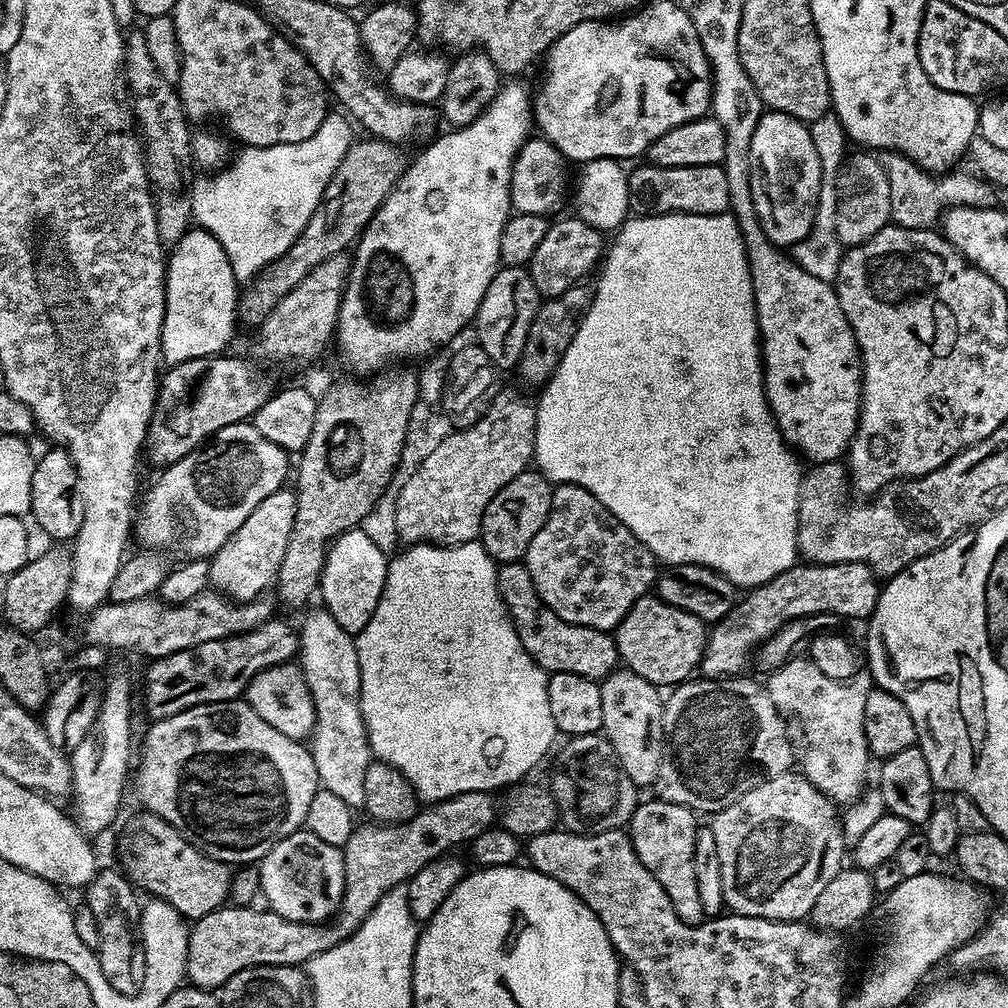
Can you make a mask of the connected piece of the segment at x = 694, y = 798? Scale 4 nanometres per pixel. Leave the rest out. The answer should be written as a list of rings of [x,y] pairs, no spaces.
[[[748,674],[723,678],[692,678],[685,683],[675,685],[669,692],[672,693],[667,693],[664,701],[664,753],[662,754],[662,766],[658,766],[658,774],[654,785],[655,795],[659,799],[681,804],[691,808],[697,814],[703,814],[703,812],[715,814],[721,812],[726,806],[730,806],[738,798],[742,798],[742,794],[746,794],[751,788],[761,784],[763,780],[768,780],[771,776],[781,776],[781,774],[793,767],[794,744],[790,739],[789,725],[786,723],[785,717],[781,716],[774,706],[767,687],[761,681],[759,684],[758,681],[751,680]]]

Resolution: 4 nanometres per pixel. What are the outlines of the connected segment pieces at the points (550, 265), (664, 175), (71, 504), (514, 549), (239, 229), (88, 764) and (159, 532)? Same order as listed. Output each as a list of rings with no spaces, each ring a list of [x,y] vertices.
[[[579,218],[572,220],[560,220],[549,223],[546,230],[546,238],[542,238],[538,250],[534,250],[534,258],[530,265],[530,271],[534,278],[534,286],[540,291],[541,297],[557,296],[566,289],[573,288],[585,278],[597,271],[602,257],[606,252],[605,233],[588,225]]]
[[[645,163],[644,168],[628,172],[629,209],[637,216],[661,216],[667,212],[693,212],[694,214],[718,214],[729,211],[730,190],[726,186],[726,174],[718,164],[710,166],[674,166],[659,168]]]
[[[52,446],[44,457],[41,455],[37,459],[30,482],[30,506],[31,519],[36,519],[37,526],[52,539],[52,542],[75,541],[78,530],[82,530],[84,499],[80,493],[80,479],[76,473],[76,466],[67,448]]]
[[[525,470],[522,474],[510,478],[510,482],[506,482],[506,486],[502,486],[502,490],[498,490],[494,498],[490,498],[490,506],[486,506],[486,514],[482,514],[478,539],[493,560],[500,564],[523,561],[530,542],[534,542],[534,534],[542,530],[550,514],[552,490],[553,485],[543,472]]]
[[[336,110],[329,111],[322,126],[318,126],[318,130],[314,130],[314,134],[306,138],[306,142],[275,144],[265,148],[241,147],[236,161],[234,156],[231,163],[215,173],[217,176],[213,180],[204,176],[197,184],[195,181],[191,185],[193,221],[222,244],[238,281],[247,282],[257,276],[279,256],[286,254],[298,234],[302,234],[306,222],[310,222],[310,214],[314,214],[314,210],[323,200],[326,186],[334,170],[338,170],[338,162],[342,162],[346,150],[350,150],[354,143],[352,128],[354,129],[353,121],[347,115]]]
[[[116,672],[112,677],[103,681],[104,693],[100,699],[100,709],[96,715],[94,726],[82,738],[77,748],[71,749],[70,763],[72,765],[72,790],[70,800],[76,803],[74,819],[77,826],[89,838],[96,838],[99,832],[107,830],[116,811],[120,808],[120,798],[124,794],[124,782],[129,781],[130,768],[128,772],[128,758],[133,757],[134,744],[132,748],[132,680],[124,672]]]
[[[245,422],[243,424],[231,424],[222,430],[218,430],[210,439],[205,440],[199,448],[196,448],[190,454],[186,454],[186,458],[182,458],[178,462],[167,465],[163,469],[164,472],[156,480],[156,485],[149,490],[148,493],[143,493],[142,504],[144,500],[144,513],[139,513],[138,523],[134,528],[135,539],[140,539],[145,549],[148,550],[173,550],[177,548],[181,552],[181,557],[189,560],[198,560],[201,558],[212,557],[218,549],[226,542],[226,538],[230,538],[230,534],[234,534],[234,530],[238,530],[238,526],[242,526],[242,522],[246,522],[246,518],[250,518],[250,510],[254,510],[254,506],[258,506],[258,502],[262,502],[262,498],[270,498],[270,494],[274,494],[279,488],[285,487],[287,478],[290,476],[290,468],[288,472],[288,460],[290,460],[289,453],[285,452],[274,442],[270,442],[270,438],[266,438],[257,430],[255,423]]]

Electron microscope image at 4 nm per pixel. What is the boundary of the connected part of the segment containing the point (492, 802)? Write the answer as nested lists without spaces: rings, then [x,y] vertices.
[[[467,792],[451,796],[445,800],[437,800],[421,807],[414,818],[404,824],[382,824],[367,822],[353,827],[350,838],[342,849],[344,853],[344,893],[340,903],[340,911],[335,917],[322,924],[303,924],[290,918],[282,918],[278,913],[261,906],[221,906],[206,914],[191,925],[188,934],[188,974],[187,983],[194,988],[205,990],[223,989],[224,983],[234,974],[254,966],[304,966],[310,958],[338,946],[374,910],[378,898],[382,898],[392,888],[397,888],[418,874],[432,860],[436,860],[451,850],[456,850],[459,844],[471,845],[478,834],[486,834],[498,820],[498,800],[491,792]]]

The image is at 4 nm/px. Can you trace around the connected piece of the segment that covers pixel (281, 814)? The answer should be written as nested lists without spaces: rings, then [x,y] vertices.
[[[243,699],[223,700],[213,704],[195,704],[193,708],[182,710],[173,716],[167,716],[161,720],[152,720],[149,723],[148,733],[144,736],[144,745],[139,745],[138,758],[140,754],[140,769],[135,769],[134,782],[140,791],[140,800],[145,804],[147,811],[153,816],[162,818],[168,824],[174,825],[190,843],[200,852],[206,853],[211,860],[221,860],[229,866],[252,866],[255,865],[271,848],[282,838],[301,831],[304,828],[306,810],[310,810],[310,802],[314,794],[321,789],[318,770],[314,770],[314,758],[312,749],[307,743],[286,738],[270,722],[262,722],[258,714]]]

